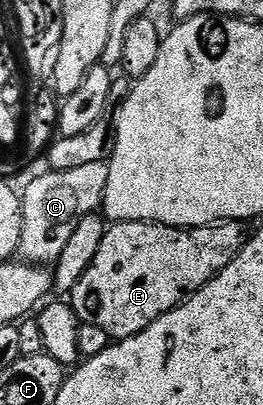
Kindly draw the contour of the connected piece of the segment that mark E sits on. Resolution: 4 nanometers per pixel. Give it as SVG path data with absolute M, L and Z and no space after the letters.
M225 221L214 223L210 227L194 227L191 229L187 227L168 227L165 223L112 223L105 230L102 245L98 245L98 253L94 257L90 269L86 269L86 273L82 273L82 281L78 281L78 285L70 293L72 307L76 310L76 315L80 318L81 323L98 325L98 329L106 329L109 340L119 341L134 337L138 333L145 331L150 325L154 325L154 321L158 321L158 317L162 317L179 307L195 291L202 290L218 273L222 273L222 269L226 269L226 265L230 265L230 261L234 261L234 257L238 257L238 253L244 247L246 242L244 227L245 224L240 221Z

